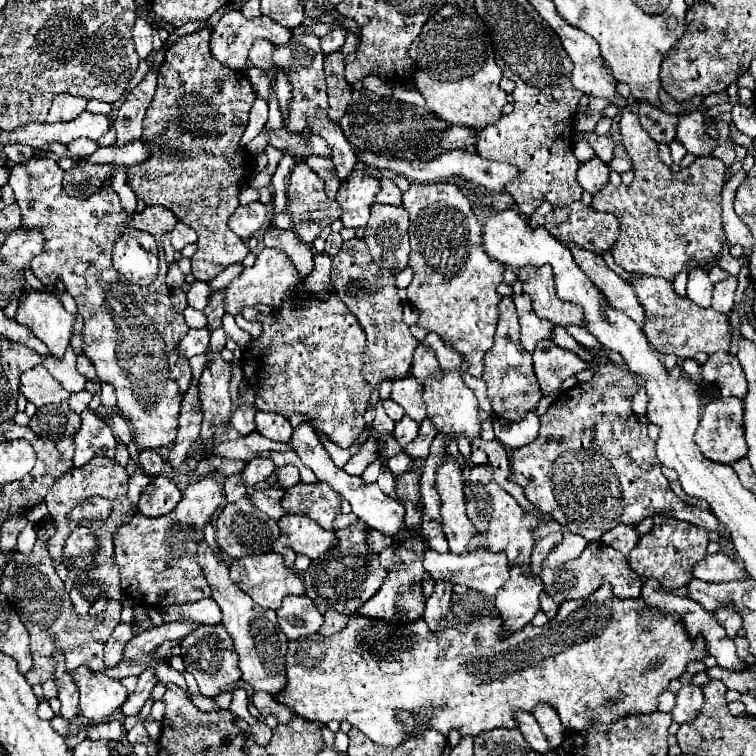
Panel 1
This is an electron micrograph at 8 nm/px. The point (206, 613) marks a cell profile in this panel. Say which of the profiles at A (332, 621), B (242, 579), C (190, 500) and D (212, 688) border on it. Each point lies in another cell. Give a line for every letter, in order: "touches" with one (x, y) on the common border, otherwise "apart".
A: apart
B: apart
C: touches (186, 603)
D: touches (211, 623)

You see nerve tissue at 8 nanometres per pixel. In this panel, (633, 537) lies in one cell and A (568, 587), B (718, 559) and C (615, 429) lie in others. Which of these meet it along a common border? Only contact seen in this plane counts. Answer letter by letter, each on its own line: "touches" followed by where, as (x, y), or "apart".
A: touches (612, 547)
B: apart
C: touches (614, 527)

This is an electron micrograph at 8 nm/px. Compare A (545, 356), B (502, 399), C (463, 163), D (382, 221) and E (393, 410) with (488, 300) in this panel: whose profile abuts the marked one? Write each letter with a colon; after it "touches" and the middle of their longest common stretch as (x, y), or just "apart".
A: apart
B: touches (493, 337)
C: touches (428, 183)
D: touches (407, 233)
E: apart

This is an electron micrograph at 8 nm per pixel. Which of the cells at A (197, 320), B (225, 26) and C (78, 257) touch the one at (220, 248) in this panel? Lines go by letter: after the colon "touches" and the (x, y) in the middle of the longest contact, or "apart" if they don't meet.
A: apart
B: touches (218, 60)
C: touches (166, 208)

